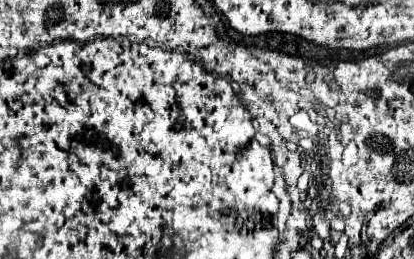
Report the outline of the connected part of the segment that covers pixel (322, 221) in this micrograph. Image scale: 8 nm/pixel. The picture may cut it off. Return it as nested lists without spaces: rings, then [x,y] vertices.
[[[316,213],[313,216],[313,222],[314,222],[314,231],[319,235],[321,239],[326,239],[330,236],[330,224],[329,222],[324,218],[324,216],[321,213]]]

